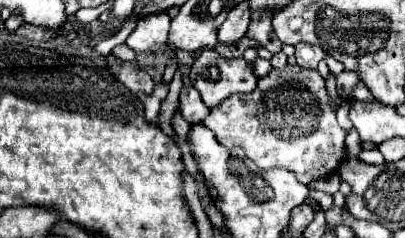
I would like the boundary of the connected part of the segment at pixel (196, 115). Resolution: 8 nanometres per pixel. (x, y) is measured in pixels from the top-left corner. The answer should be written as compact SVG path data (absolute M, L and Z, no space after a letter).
M184 86L180 92L180 114L190 124L198 124L210 114L210 108L202 102L194 86Z

